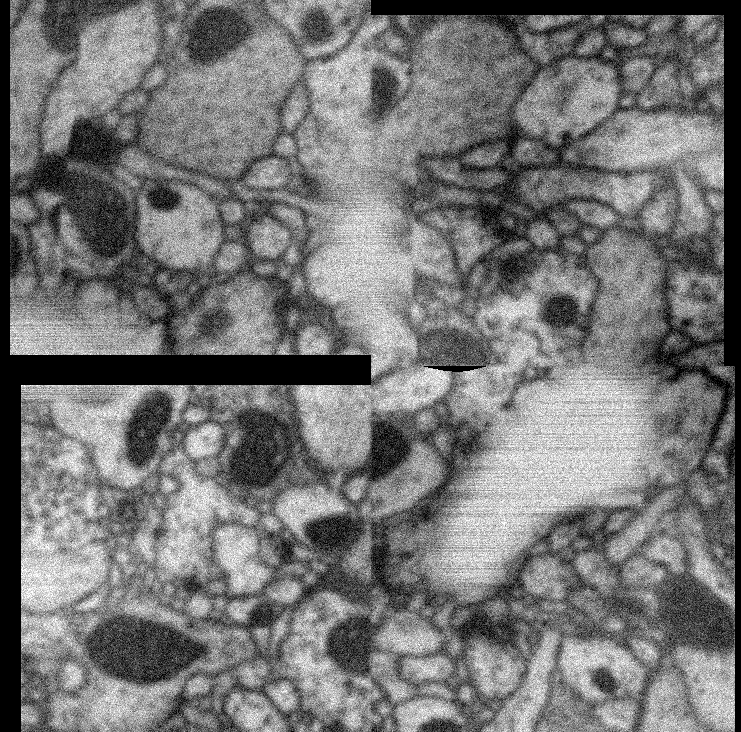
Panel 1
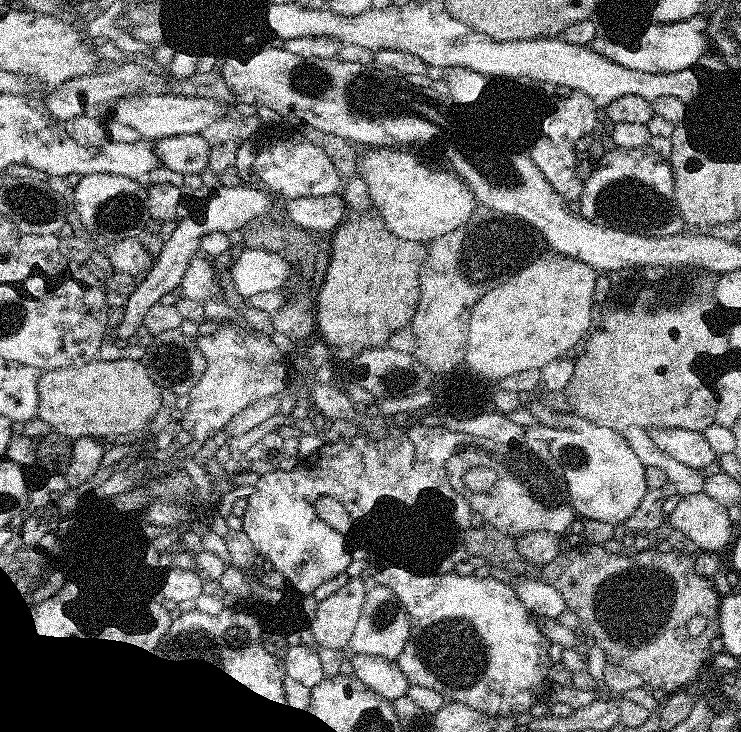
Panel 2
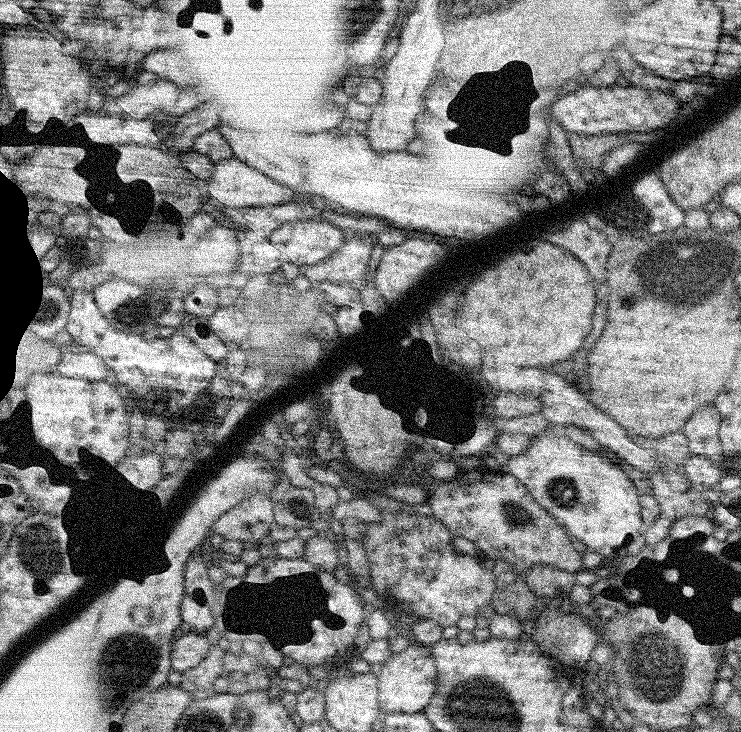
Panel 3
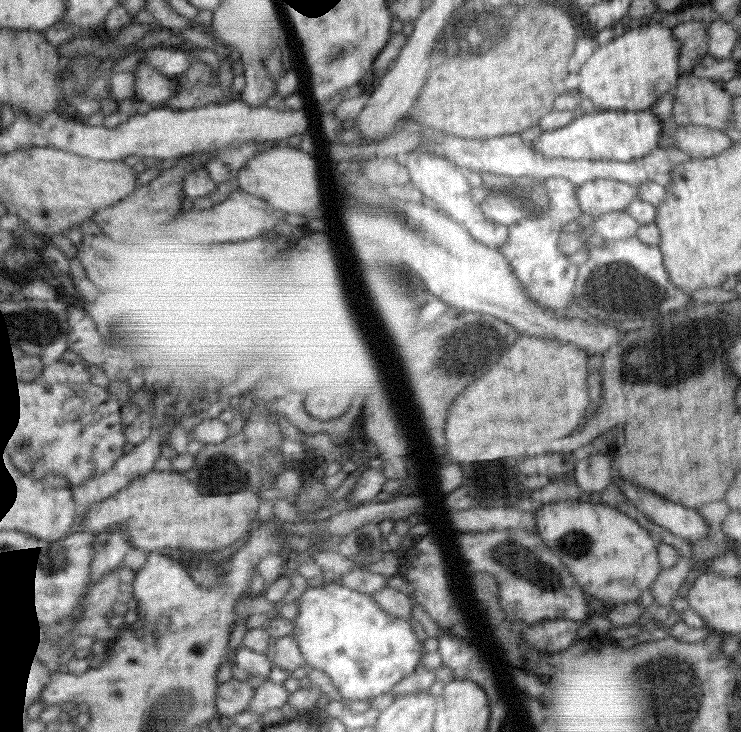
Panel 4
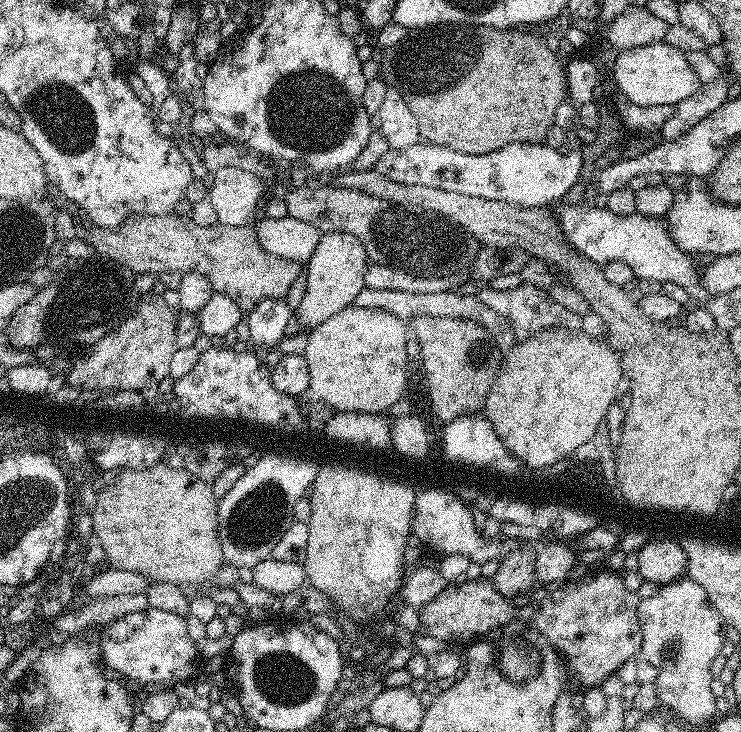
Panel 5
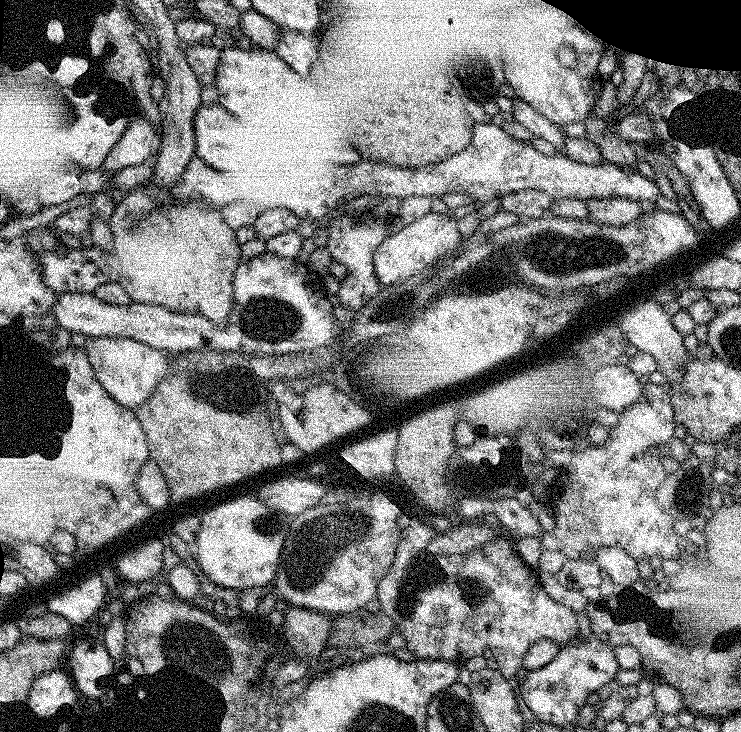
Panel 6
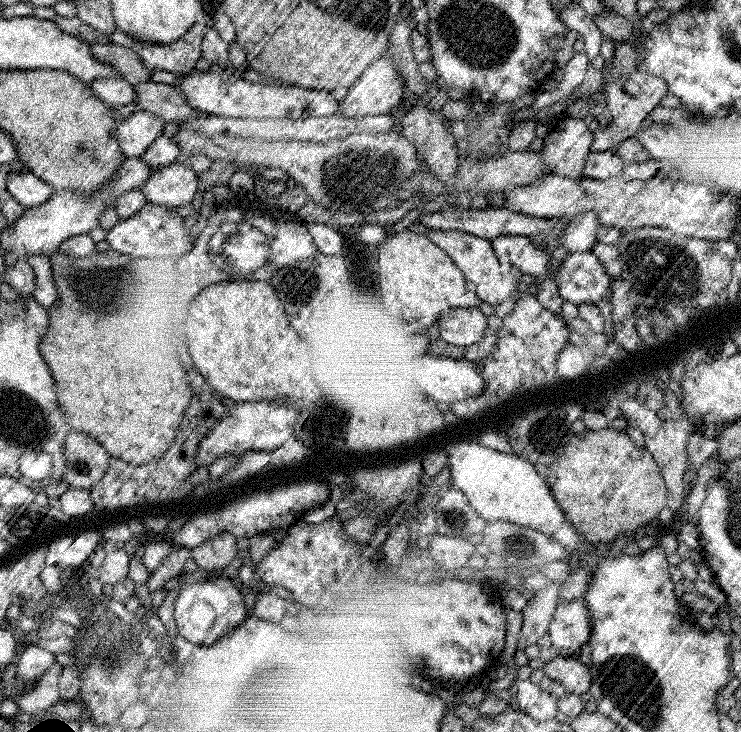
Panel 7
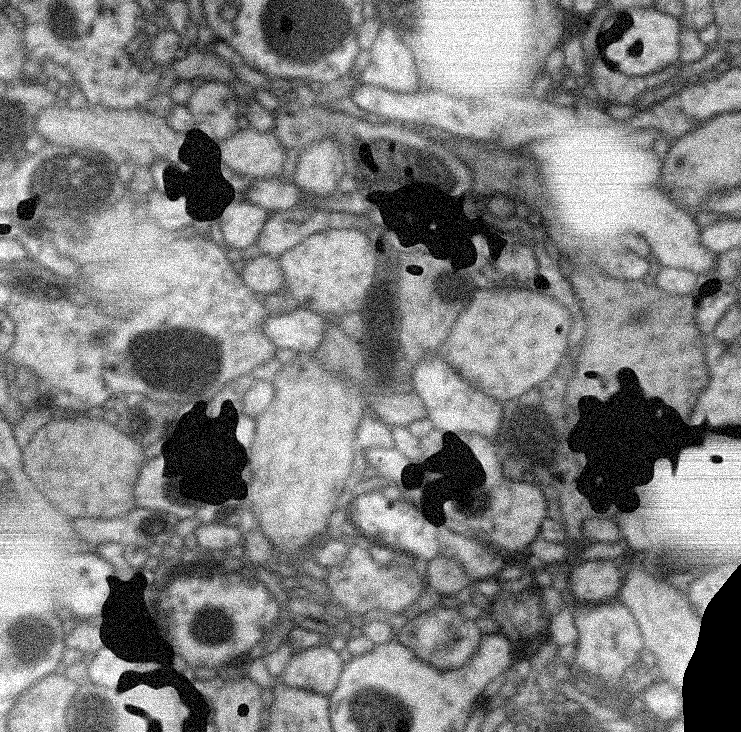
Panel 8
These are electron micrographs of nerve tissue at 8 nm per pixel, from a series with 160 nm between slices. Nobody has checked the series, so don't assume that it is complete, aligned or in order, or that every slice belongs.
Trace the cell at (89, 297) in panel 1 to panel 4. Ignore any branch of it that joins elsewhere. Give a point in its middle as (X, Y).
(554, 636)

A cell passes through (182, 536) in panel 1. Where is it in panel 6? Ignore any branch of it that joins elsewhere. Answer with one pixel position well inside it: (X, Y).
(608, 495)

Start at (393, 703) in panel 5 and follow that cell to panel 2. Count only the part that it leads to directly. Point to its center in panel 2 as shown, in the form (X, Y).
(383, 631)

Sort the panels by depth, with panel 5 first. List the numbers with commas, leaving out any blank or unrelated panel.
5, 8, 7, 3, 4, 2, 6, 1

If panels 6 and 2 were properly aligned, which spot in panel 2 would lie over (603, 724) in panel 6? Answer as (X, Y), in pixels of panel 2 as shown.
(260, 580)

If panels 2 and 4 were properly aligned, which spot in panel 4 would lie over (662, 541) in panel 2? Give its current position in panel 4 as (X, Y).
(685, 626)

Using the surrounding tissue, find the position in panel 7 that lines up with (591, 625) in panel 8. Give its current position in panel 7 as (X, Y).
(71, 580)

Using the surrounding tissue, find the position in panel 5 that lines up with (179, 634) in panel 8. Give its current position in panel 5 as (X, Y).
(255, 690)

